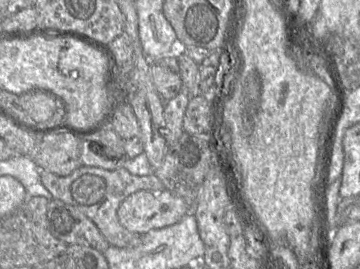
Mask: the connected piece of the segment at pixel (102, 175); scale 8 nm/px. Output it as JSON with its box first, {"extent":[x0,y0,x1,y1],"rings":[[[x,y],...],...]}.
{"extent":[40,166,163,248],"rings":[[[81,166],[66,177],[56,176],[40,169],[40,177],[44,187],[51,193],[53,199],[58,199],[72,205],[87,216],[99,229],[107,242],[118,248],[133,248],[141,243],[141,236],[128,231],[118,219],[118,209],[121,203],[131,194],[138,191],[163,191],[163,183],[154,175],[136,176],[125,168],[113,171],[98,167]]]}

